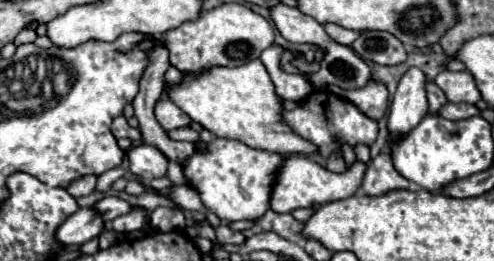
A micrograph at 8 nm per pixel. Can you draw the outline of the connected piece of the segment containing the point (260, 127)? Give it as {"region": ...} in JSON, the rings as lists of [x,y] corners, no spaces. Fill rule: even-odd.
{"region":[[[260,59],[240,65],[236,69],[208,69],[200,77],[182,77],[178,69],[168,69],[166,81],[170,87],[170,99],[176,103],[192,121],[216,137],[236,139],[248,147],[278,153],[278,155],[314,155],[318,147],[308,139],[300,137],[284,121],[284,101],[278,97],[276,87]]]}

